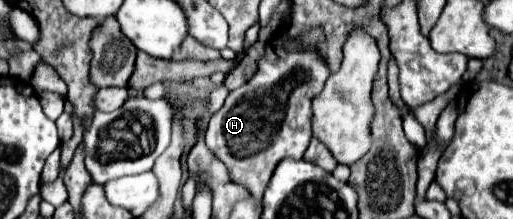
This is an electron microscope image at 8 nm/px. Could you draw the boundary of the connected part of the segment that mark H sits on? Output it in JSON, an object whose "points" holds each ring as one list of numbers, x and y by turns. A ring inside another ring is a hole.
{"points":[[286,28,276,32,276,36,272,36,272,40,266,44,264,58,260,58,260,62,258,62,256,74,244,86,240,86,228,94,224,106,210,118,208,130,204,136,206,146,214,152,214,156,218,160,222,160,226,164,230,180,236,180,236,184,242,184,248,192,252,192,252,196,256,200,262,198,264,188,270,182,270,176,282,158,290,156,290,158,300,160,304,156,304,152,312,140,312,100,316,94,322,92,322,88,330,76,330,68,318,48,318,44,324,42,322,28,304,30,298,36,300,50,296,50,296,52,284,48,286,40,290,40,286,34]]}

